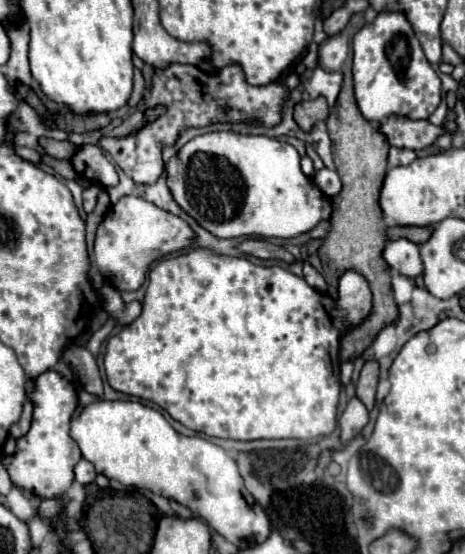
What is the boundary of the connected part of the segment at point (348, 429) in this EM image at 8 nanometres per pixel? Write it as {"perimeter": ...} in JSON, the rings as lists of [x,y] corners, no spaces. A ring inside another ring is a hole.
{"perimeter":[[[352,398],[346,406],[346,410],[340,416],[340,428],[342,428],[342,440],[350,442],[364,426],[368,424],[368,410],[362,404],[360,398]]]}

